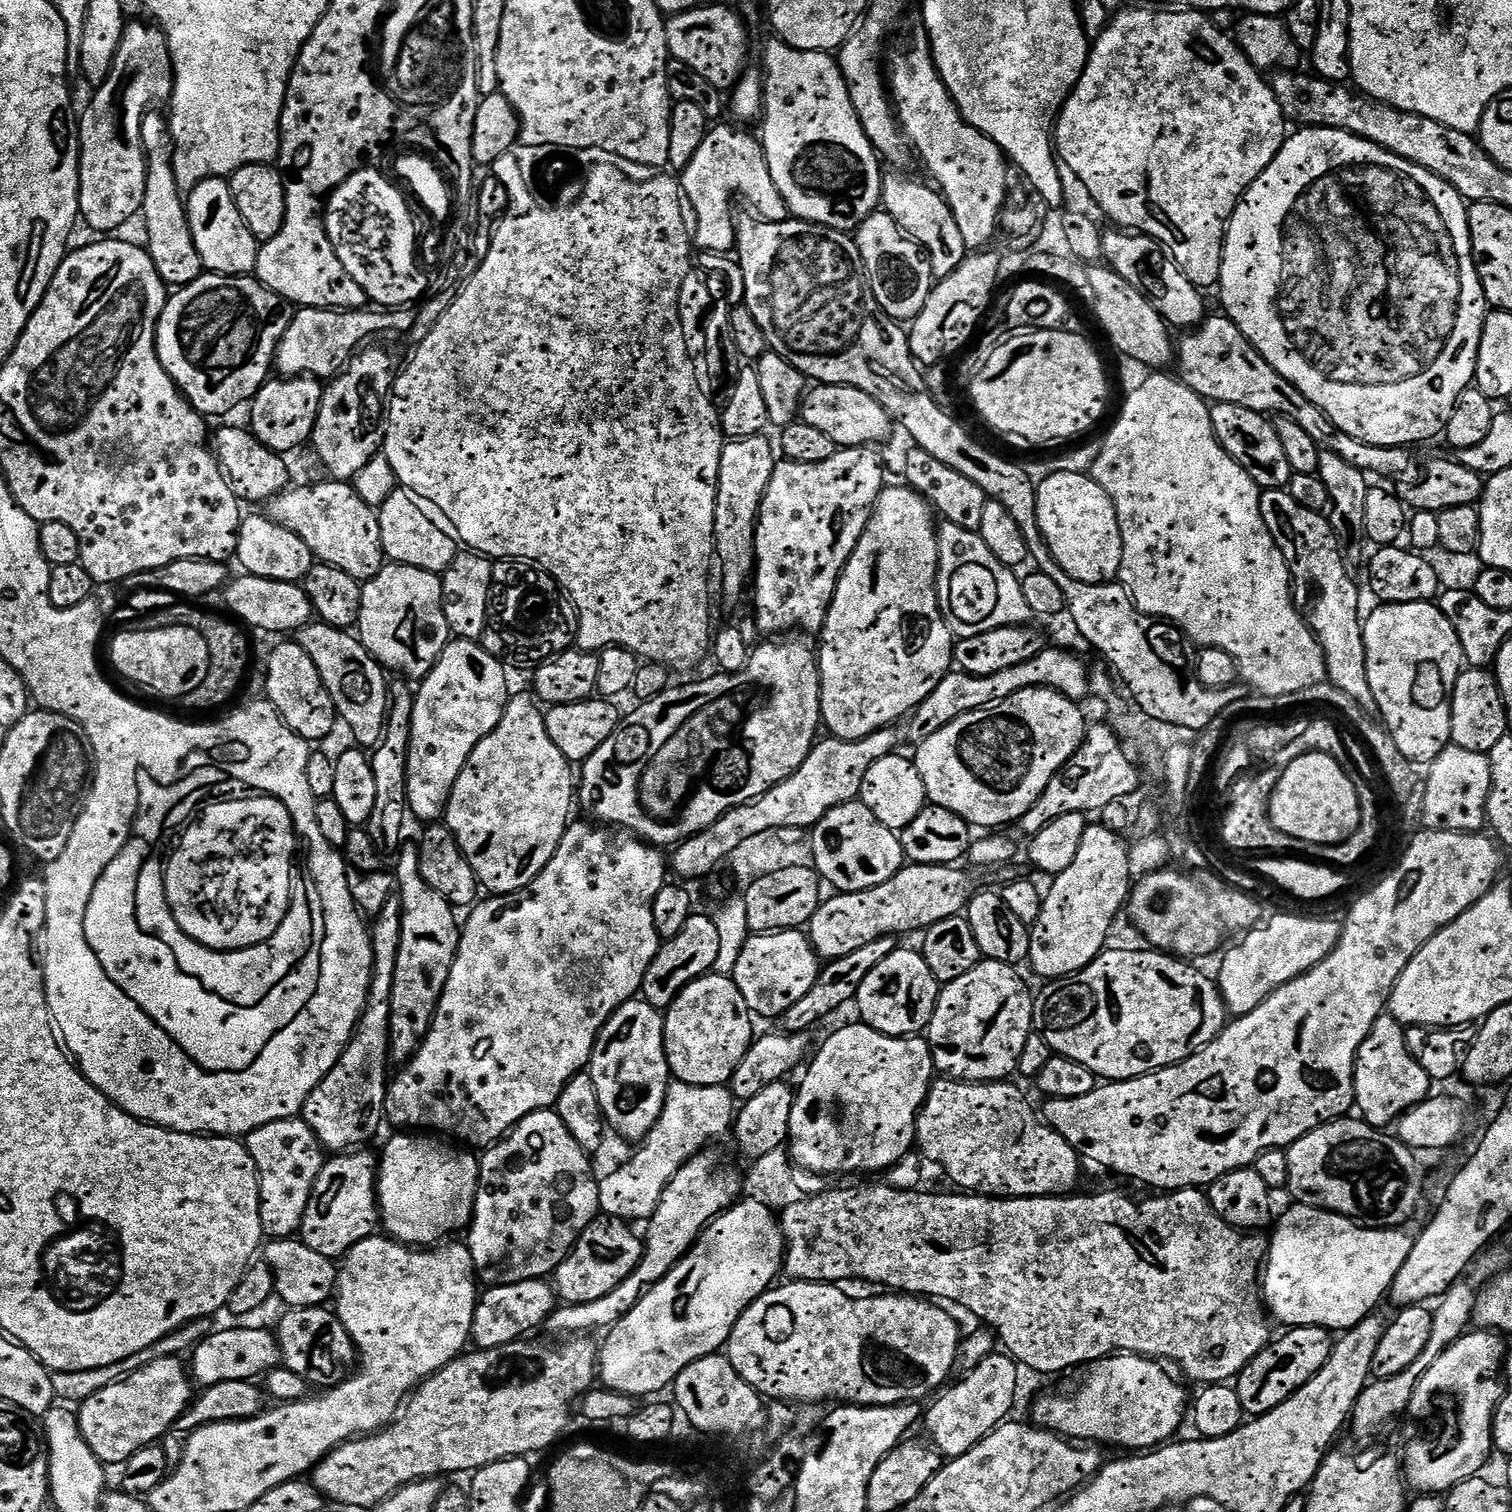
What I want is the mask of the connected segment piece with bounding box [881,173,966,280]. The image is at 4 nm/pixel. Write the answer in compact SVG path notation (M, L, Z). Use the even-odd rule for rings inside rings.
M887 173L881 181L881 203L887 214L908 234L908 239L916 241L924 249L932 267L933 277L936 280L945 280L947 276L954 274L954 270L958 270L966 251L952 210L942 194L933 187L930 188Z

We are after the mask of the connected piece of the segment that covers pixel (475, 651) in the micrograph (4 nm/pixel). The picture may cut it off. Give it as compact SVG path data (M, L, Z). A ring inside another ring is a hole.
M453 639L446 647L444 653L438 658L438 662L430 670L430 674L424 677L419 685L420 693L417 691L414 696L412 705L412 733L410 734L410 742L408 743L408 765L406 766L406 794L408 795L408 811L413 817L424 820L423 822L436 822L441 819L448 811L448 799L454 790L454 782L458 782L458 774L462 774L462 770L466 766L466 762L470 758L470 754L478 746L478 742L482 742L482 738L486 738L498 726L498 722L502 718L504 708L508 705L510 699L510 691L508 692L508 676L504 673L504 668L483 648L483 643L475 640Z

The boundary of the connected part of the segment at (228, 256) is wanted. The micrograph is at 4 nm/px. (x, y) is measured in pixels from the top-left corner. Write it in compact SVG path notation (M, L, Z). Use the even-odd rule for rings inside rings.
M215 176L198 182L186 196L188 225L194 246L204 260L205 269L217 276L246 276L256 271L258 241L252 237L238 206L232 197L232 186L227 179Z

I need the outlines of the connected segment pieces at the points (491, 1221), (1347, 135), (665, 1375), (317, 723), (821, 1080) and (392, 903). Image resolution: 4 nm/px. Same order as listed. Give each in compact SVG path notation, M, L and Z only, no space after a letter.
M545 1110L519 1120L503 1140L491 1145L479 1157L479 1161L480 1181L472 1223L466 1229L466 1243L479 1279L493 1286L551 1277L571 1252L576 1239L600 1212L600 1182L592 1173L589 1153L574 1142L574 1134L566 1130L556 1111Z
M1301 127L1296 133L1289 135L1284 145L1278 150L1274 162L1262 170L1260 177L1246 190L1244 199L1238 202L1232 219L1228 221L1228 230L1224 233L1224 257L1222 258L1222 270L1220 271L1220 283L1218 293L1224 303L1223 315L1228 317L1238 326L1238 330L1246 336L1258 352L1282 376L1286 381L1302 392L1326 416L1334 428L1345 432L1350 438L1361 440L1363 443L1372 444L1374 447L1403 448L1410 444L1420 444L1423 440L1432 440L1439 437L1448 424L1450 414L1458 402L1458 398L1476 379L1476 363L1478 362L1478 346L1484 329L1486 315L1486 301L1484 291L1480 285L1480 279L1476 273L1476 267L1472 261L1472 243L1470 242L1470 230L1468 229L1468 204L1460 197L1458 190L1450 186L1442 178L1438 178L1430 170L1410 162L1406 158L1396 156L1384 148L1379 148L1374 142L1363 140L1355 136L1353 132L1343 132L1333 128L1306 128Z
M745 1198L727 1208L705 1228L691 1252L678 1261L674 1270L670 1270L662 1282L647 1289L630 1314L607 1329L605 1336L608 1337L598 1348L599 1383L607 1391L633 1398L652 1398L667 1384L668 1387L675 1385L678 1374L682 1374L690 1362L717 1355L727 1345L740 1315L777 1283L776 1275L781 1275L785 1251L784 1229L773 1209Z
M295 642L280 644L269 654L268 673L264 676L264 688L268 691L266 693L268 703L274 706L274 710L282 718L282 722L287 728L294 730L294 734L298 734L303 740L309 742L324 740L335 730L336 724L338 728L334 698L330 698L330 694L322 682L322 674L318 674L318 666L314 666L314 658L310 658L310 654L306 654L306 650L302 650L300 644Z
M855 1022L840 1028L820 1049L815 1049L810 1063L807 1065L808 1073L804 1081L795 1089L795 1100L790 1110L789 1130L786 1141L787 1151L791 1159L799 1167L805 1168L807 1172L816 1172L819 1176L831 1178L835 1172L880 1172L892 1168L903 1156L913 1151L916 1142L916 1116L920 1113L920 1107L928 1097L928 1090L934 1081L934 1069L932 1067L932 1050L928 1046L927 1039L919 1035L901 1038L899 1036L887 1036L881 1032L875 1032L869 1024Z
M393 894L383 910L373 919L372 978L367 1002L342 1058L334 1069L308 1095L302 1118L314 1130L318 1142L332 1154L359 1149L385 1123L384 1103L388 1097L390 994L393 992L394 966L401 944L401 902Z

